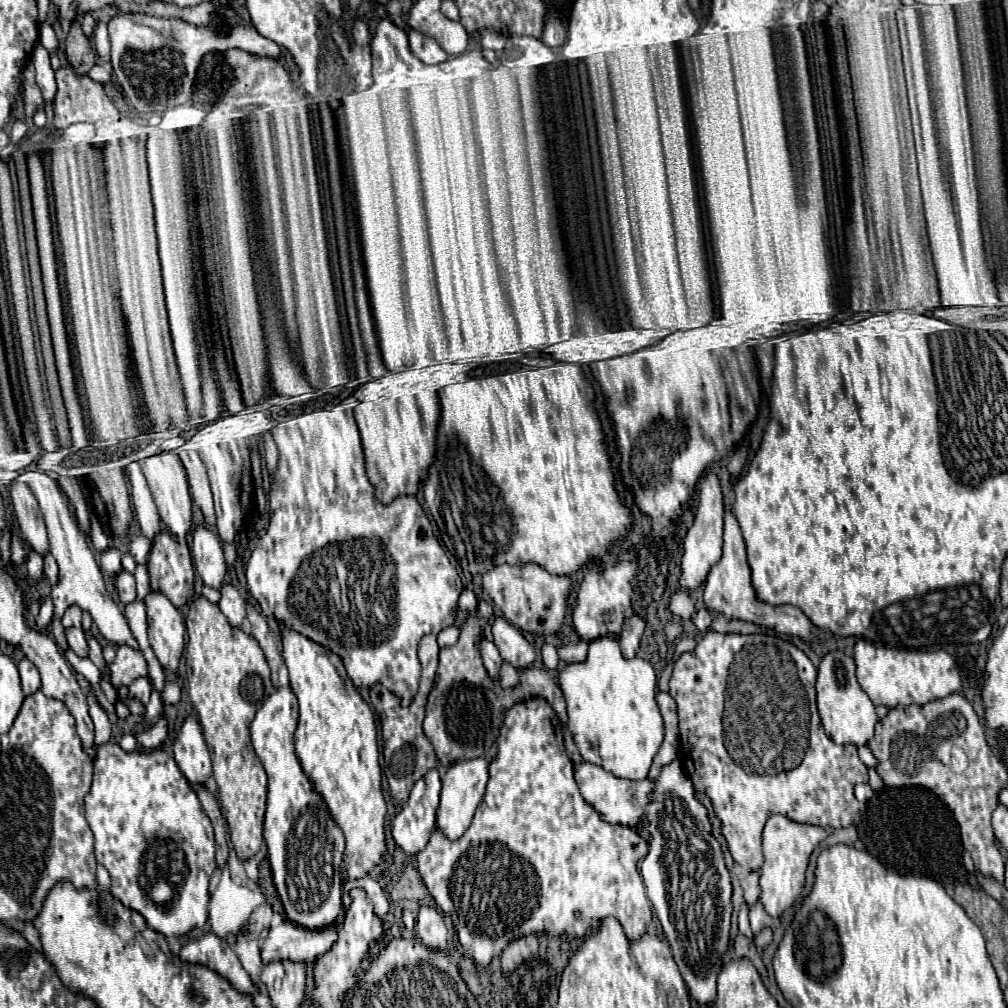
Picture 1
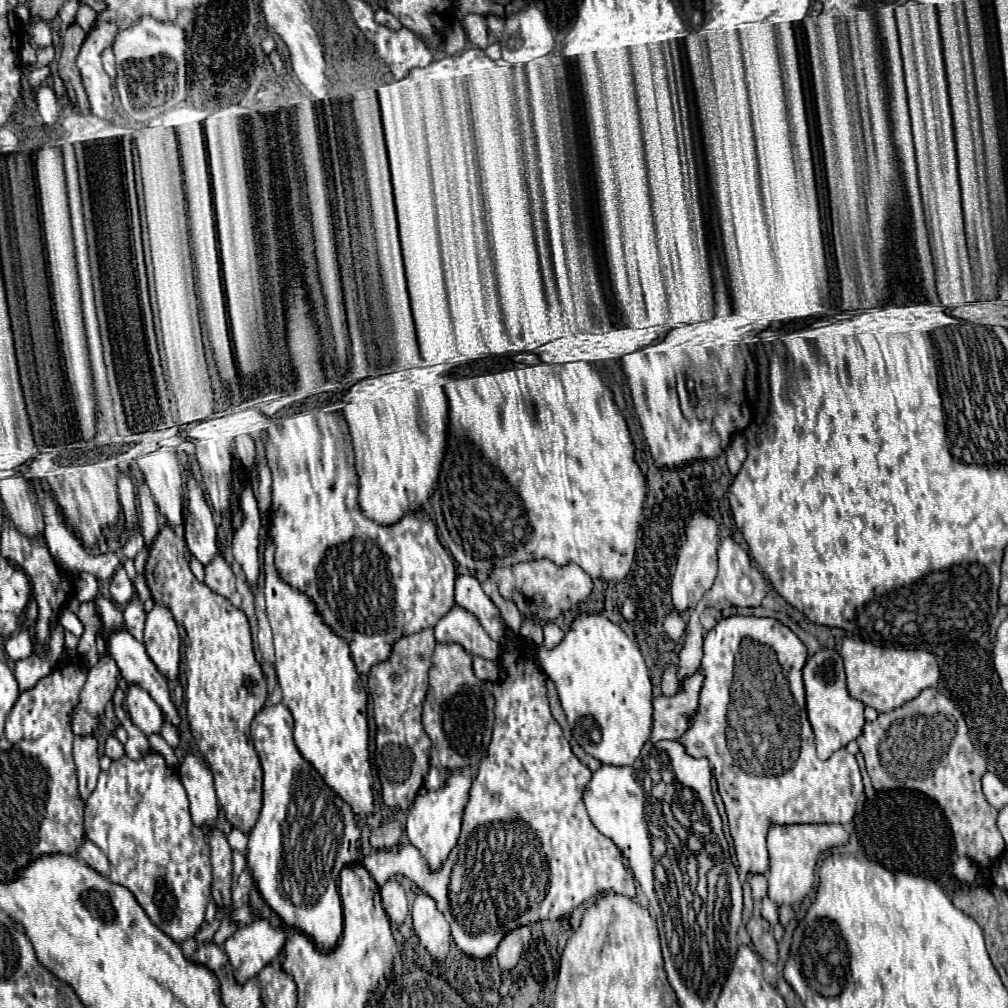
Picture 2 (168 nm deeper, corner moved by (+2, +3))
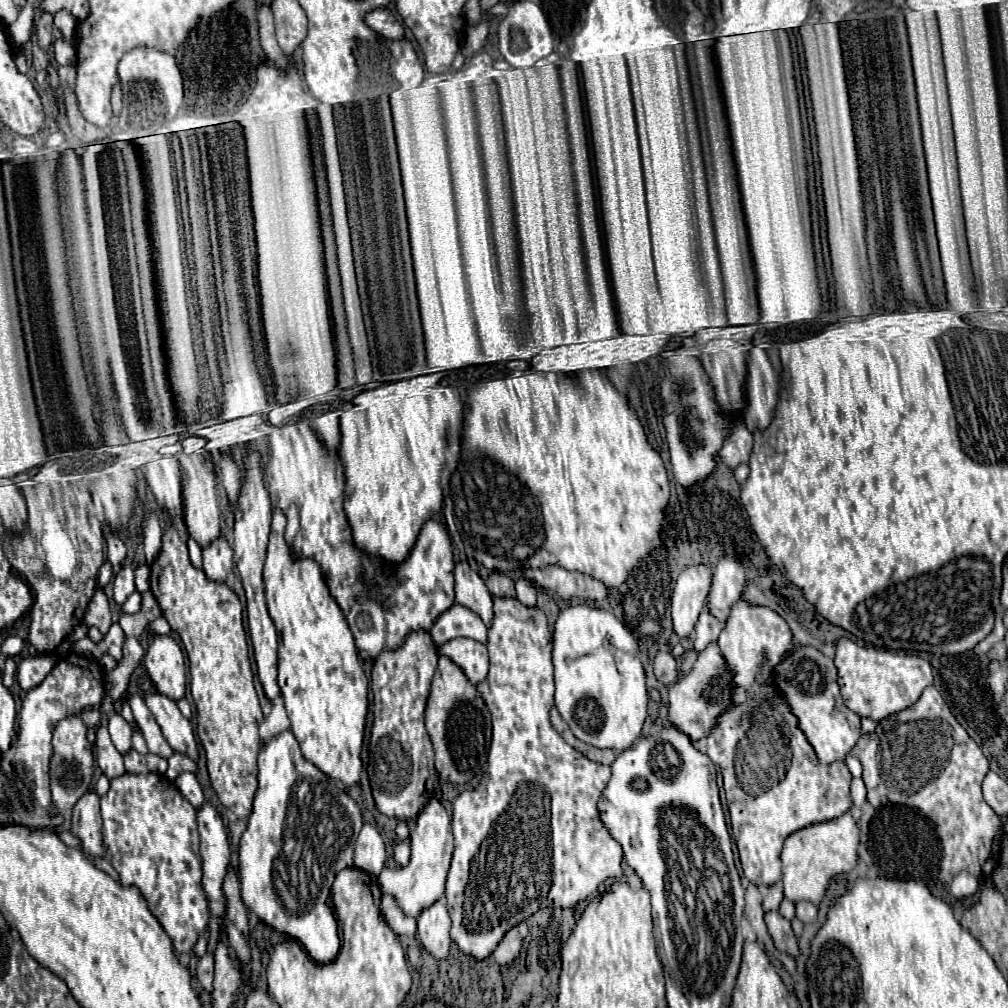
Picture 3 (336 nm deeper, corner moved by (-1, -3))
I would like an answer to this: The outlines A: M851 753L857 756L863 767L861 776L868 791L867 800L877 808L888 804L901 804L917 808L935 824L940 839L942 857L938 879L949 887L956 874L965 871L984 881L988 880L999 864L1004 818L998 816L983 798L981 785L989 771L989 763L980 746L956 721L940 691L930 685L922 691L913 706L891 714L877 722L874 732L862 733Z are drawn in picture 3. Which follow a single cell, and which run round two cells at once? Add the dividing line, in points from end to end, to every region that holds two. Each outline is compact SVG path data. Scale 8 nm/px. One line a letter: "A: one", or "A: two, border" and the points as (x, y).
A: one

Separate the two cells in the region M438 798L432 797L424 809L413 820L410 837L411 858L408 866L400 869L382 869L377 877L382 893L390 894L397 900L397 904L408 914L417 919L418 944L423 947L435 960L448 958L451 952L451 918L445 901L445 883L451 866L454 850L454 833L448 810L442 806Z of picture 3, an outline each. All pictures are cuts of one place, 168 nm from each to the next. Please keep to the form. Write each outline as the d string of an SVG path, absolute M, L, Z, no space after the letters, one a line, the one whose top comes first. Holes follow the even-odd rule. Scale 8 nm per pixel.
M432 797L417 814L417 819L413 820L416 828L412 826L409 832L411 858L408 866L393 870L384 868L377 877L380 891L394 896L400 908L414 919L417 919L425 908L445 897L445 883L453 858L454 833L450 814L440 801Z
M445 897L438 899L417 916L416 940L420 938L418 944L434 956L435 960L448 958L452 945L450 930L451 918Z

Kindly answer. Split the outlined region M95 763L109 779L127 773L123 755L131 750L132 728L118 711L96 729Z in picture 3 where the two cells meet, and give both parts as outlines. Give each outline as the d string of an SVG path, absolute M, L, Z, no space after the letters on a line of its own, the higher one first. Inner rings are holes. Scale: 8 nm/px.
M118 711L114 712L114 716L110 720L107 718L106 723L114 747L120 754L126 754L128 750L131 750L131 736L133 734L131 726Z
M106 721L96 729L95 763L109 779L127 773L123 755L116 750L111 740Z

